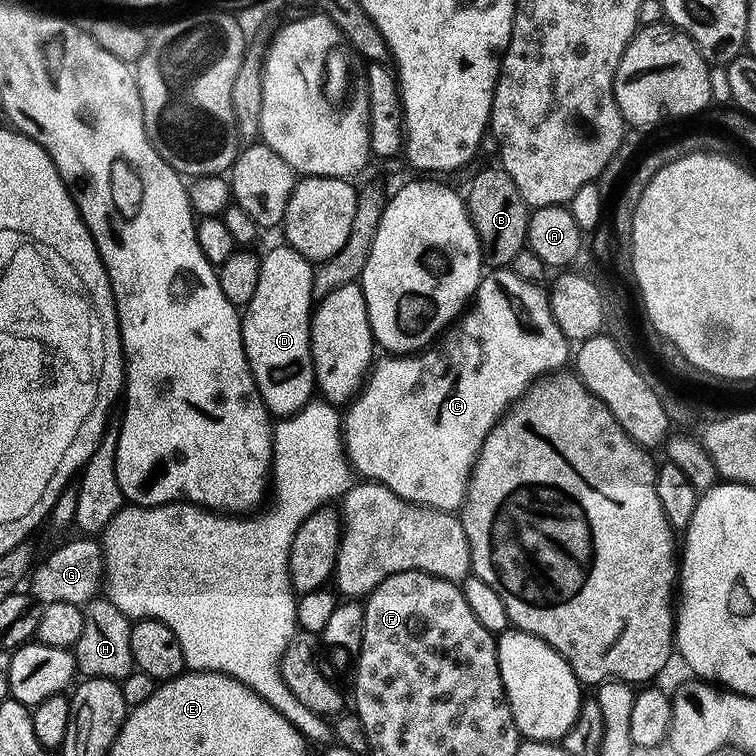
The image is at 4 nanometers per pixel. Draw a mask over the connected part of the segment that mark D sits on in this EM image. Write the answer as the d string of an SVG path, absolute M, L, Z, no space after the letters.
M287 246L263 253L254 298L242 312L240 329L248 365L264 405L276 418L293 416L317 391L312 365L313 267L313 261Z

